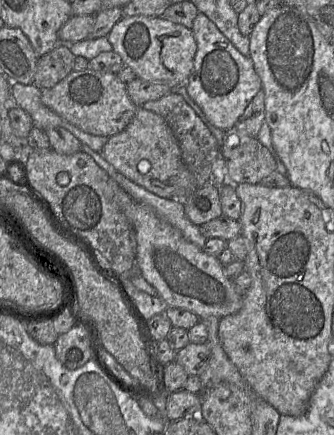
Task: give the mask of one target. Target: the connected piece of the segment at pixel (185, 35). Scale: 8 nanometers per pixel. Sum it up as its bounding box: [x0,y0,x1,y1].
[107,16,197,89]

